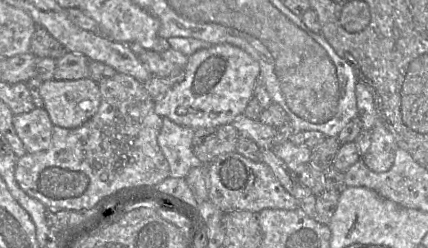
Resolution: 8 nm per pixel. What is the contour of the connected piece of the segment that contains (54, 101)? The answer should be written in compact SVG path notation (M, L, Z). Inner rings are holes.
M90 78L47 80L41 83L39 93L52 124L67 129L85 124L101 102L98 83Z

